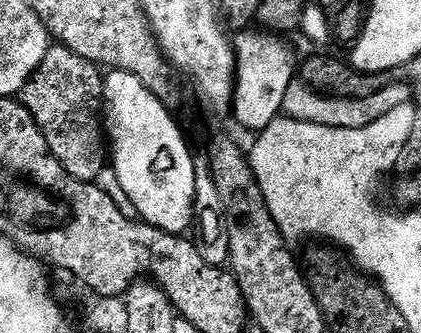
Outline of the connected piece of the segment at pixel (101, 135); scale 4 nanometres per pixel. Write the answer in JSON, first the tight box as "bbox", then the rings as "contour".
{"bbox":[18,44,106,183],"contour":[[[62,44],[53,45],[46,52],[46,60],[38,66],[34,76],[18,95],[19,101],[30,112],[40,131],[46,136],[52,154],[66,168],[70,176],[79,182],[95,183],[106,167],[106,131],[102,111],[104,109],[104,78],[91,62],[67,50]]]}

